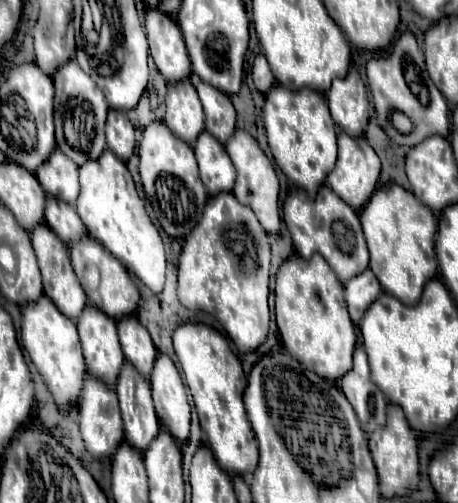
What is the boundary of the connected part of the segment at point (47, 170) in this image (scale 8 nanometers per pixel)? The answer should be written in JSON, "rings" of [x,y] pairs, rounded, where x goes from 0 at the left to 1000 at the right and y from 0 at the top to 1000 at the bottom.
{"rings":[[[127,294],[114,302],[105,322],[96,322],[79,338],[79,354],[100,386],[127,398],[144,398],[153,410],[162,410],[175,382],[170,330],[148,310],[140,310]]]}

